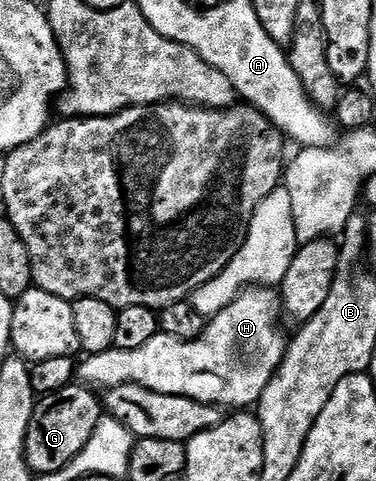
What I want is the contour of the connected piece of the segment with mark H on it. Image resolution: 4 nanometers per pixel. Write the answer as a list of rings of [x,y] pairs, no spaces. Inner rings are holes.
[[[255,287],[241,293],[229,308],[222,310],[217,316],[207,321],[204,332],[197,340],[179,340],[163,334],[150,338],[146,346],[138,346],[138,350],[122,350],[113,346],[105,352],[93,352],[85,355],[78,364],[79,383],[93,390],[107,390],[137,384],[162,394],[174,394],[194,398],[203,404],[215,404],[221,410],[248,410],[259,405],[266,386],[274,378],[288,351],[289,341],[284,340],[284,332],[280,329],[282,321],[282,301],[272,288]]]

